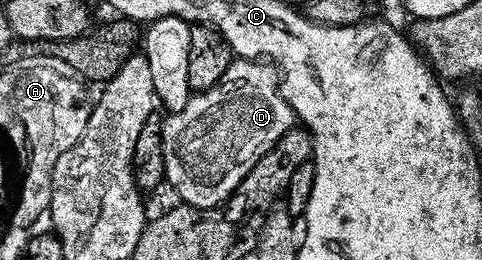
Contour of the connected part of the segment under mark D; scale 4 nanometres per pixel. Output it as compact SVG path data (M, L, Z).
M235 59L216 85L194 94L179 113L163 117L165 181L175 188L182 204L221 206L257 161L296 124L296 115L279 89L280 80L278 68L266 60Z

